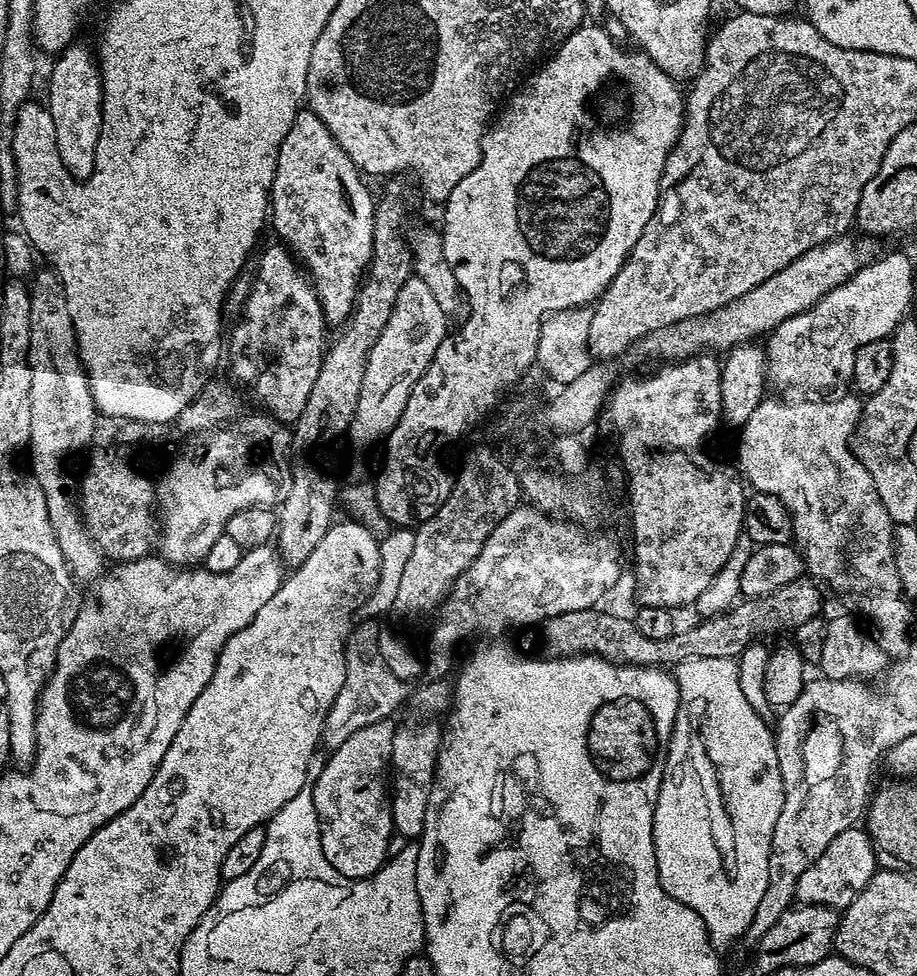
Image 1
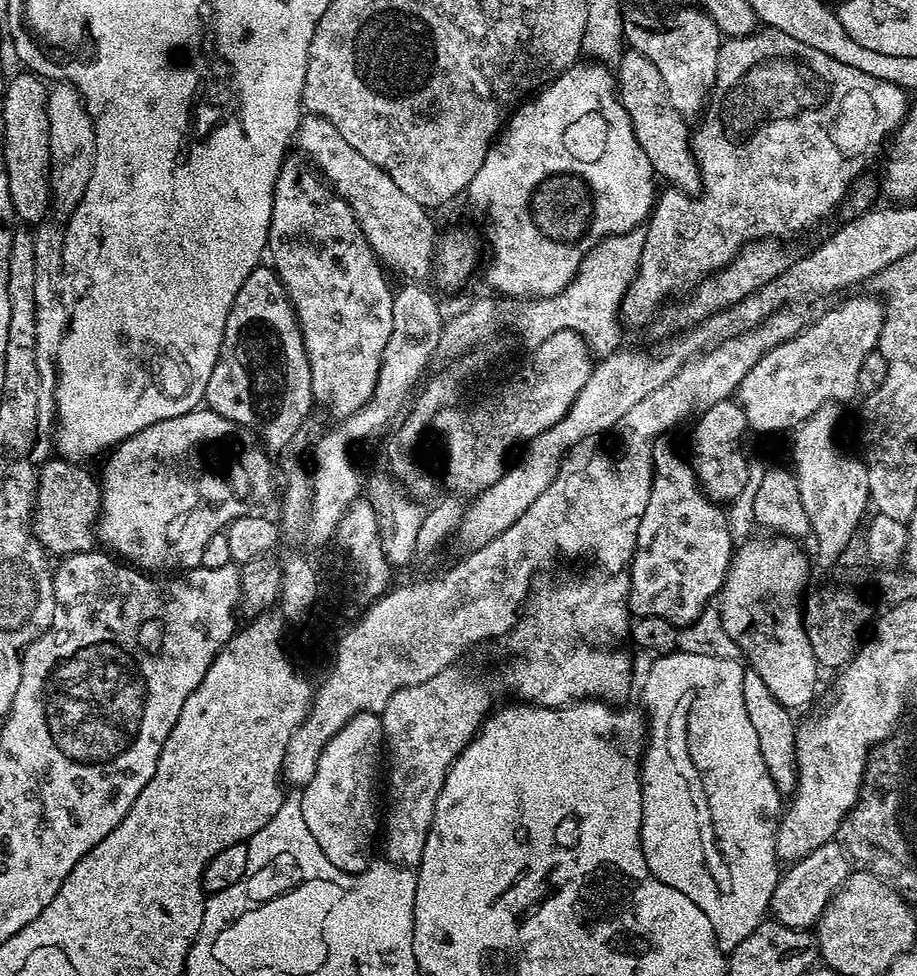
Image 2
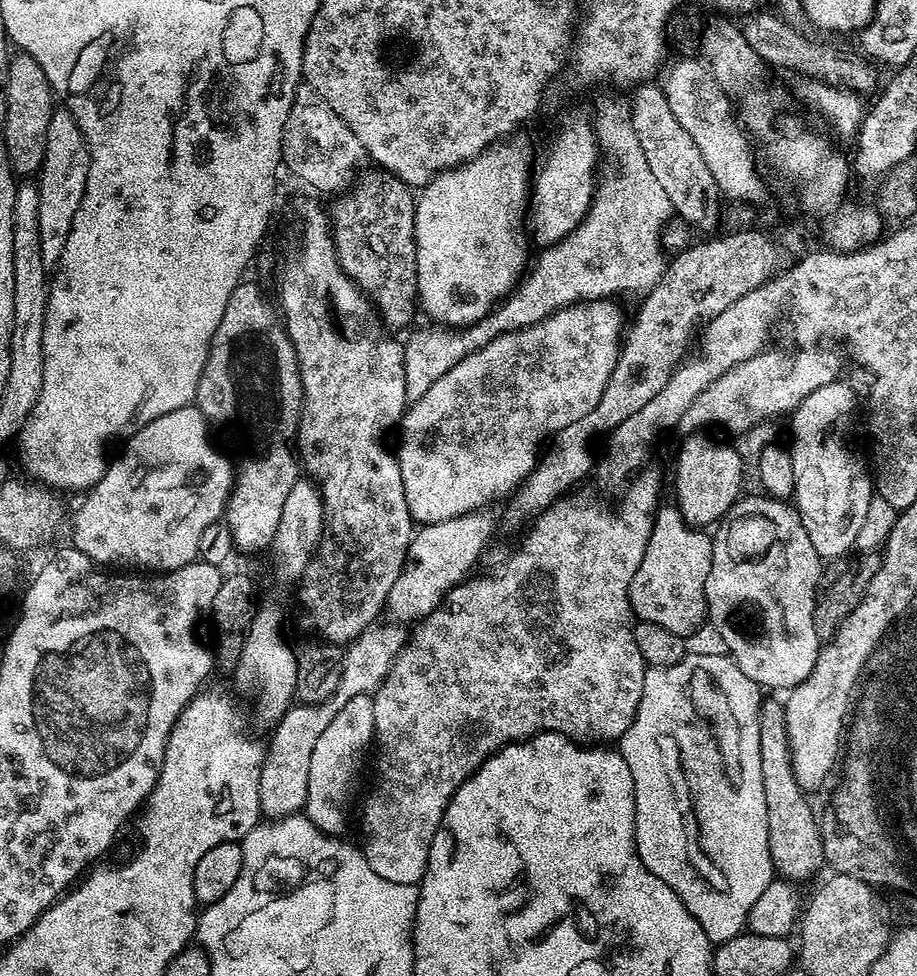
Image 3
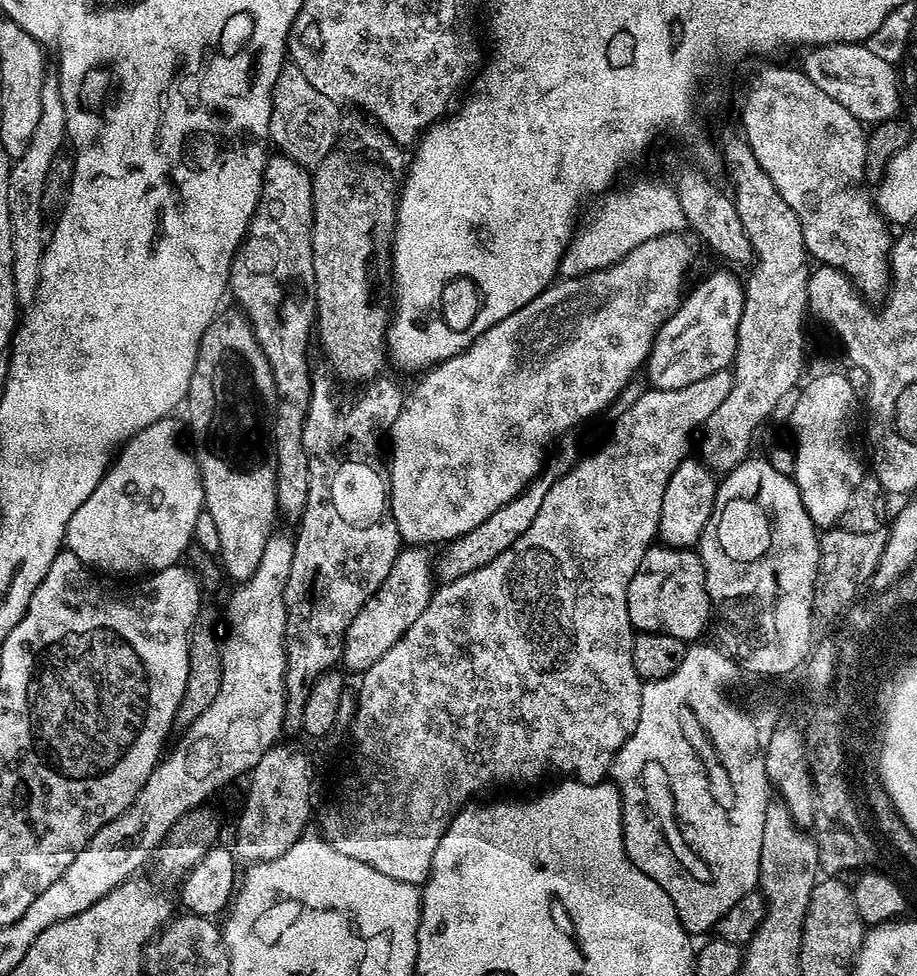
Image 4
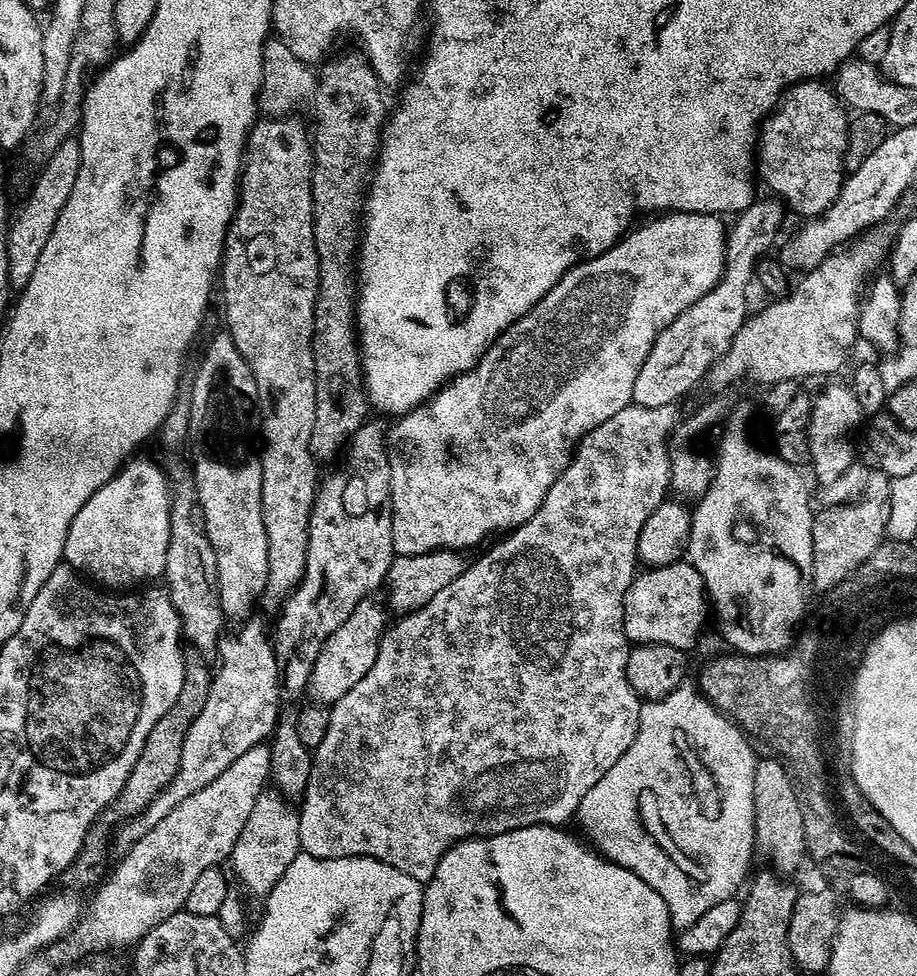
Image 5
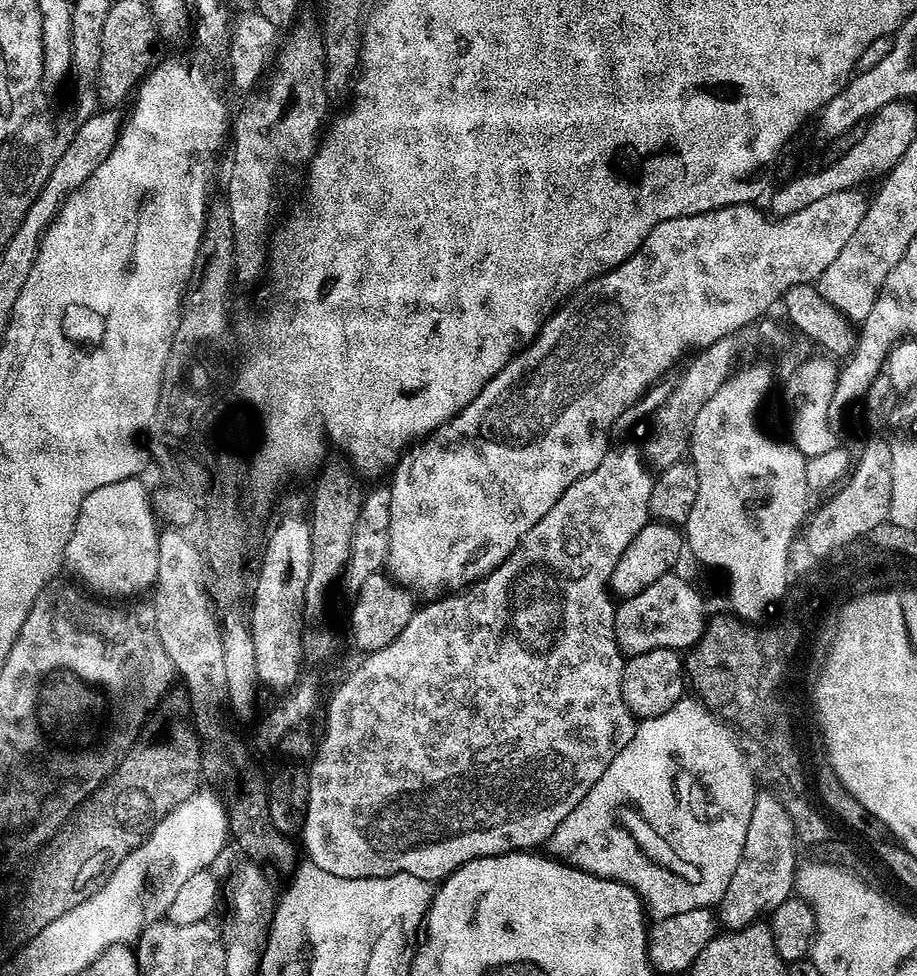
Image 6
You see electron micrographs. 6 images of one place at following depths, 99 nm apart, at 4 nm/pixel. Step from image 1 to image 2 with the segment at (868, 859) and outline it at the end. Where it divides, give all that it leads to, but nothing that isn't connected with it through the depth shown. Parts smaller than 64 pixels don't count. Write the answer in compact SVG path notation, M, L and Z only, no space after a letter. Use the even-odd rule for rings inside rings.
M831 840L818 846L818 850L806 854L806 858L783 869L779 882L774 886L770 905L771 915L782 926L811 929L820 919L822 910L826 910L835 892L848 880L849 871L848 853L840 843Z

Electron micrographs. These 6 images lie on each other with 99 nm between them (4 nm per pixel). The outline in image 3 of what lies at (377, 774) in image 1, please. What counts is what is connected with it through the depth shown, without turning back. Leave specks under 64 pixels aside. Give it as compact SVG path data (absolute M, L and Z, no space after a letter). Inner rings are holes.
M372 696L350 698L326 730L318 737L314 754L310 754L310 782L306 790L306 802L302 812L328 836L336 836L348 824L348 811L352 808L352 791L364 764L364 755L373 747L376 738L374 730L374 702Z

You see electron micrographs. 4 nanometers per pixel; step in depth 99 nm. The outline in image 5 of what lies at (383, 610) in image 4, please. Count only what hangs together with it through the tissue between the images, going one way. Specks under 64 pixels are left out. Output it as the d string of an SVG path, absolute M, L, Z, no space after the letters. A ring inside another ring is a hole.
M369 598L358 602L354 606L350 618L326 638L322 646L322 654L318 656L318 662L314 664L314 670L310 676L308 690L306 693L309 701L315 702L320 706L331 706L336 703L350 686L355 686L362 678L366 678L366 670L374 666L374 658L378 658L378 648L380 639L384 637L386 623L384 624L384 612L386 608L383 603L375 604L375 599Z

